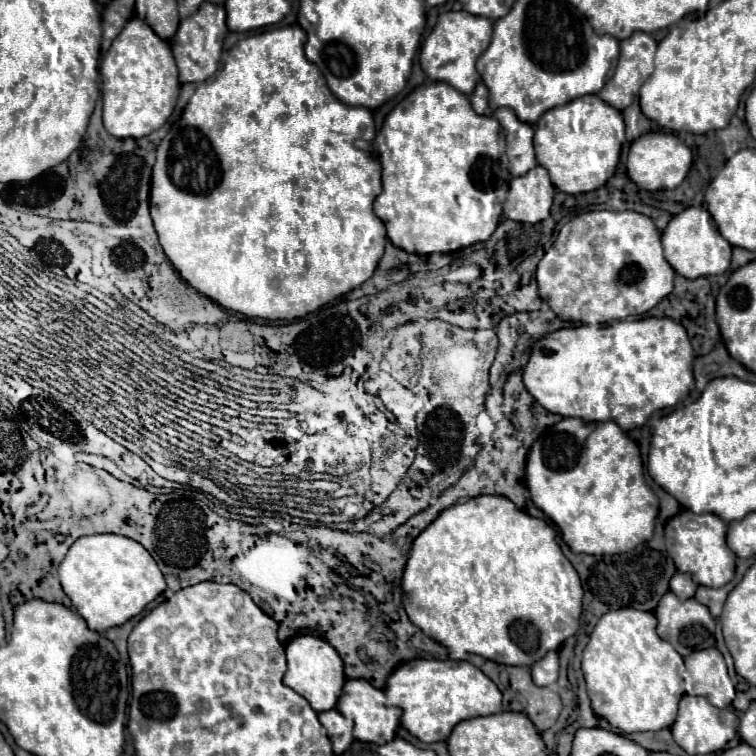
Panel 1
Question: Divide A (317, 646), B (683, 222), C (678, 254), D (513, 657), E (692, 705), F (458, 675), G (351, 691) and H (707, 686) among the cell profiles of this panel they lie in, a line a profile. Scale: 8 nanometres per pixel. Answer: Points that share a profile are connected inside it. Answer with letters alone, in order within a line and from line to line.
A
B C
D
E
F
G
H

